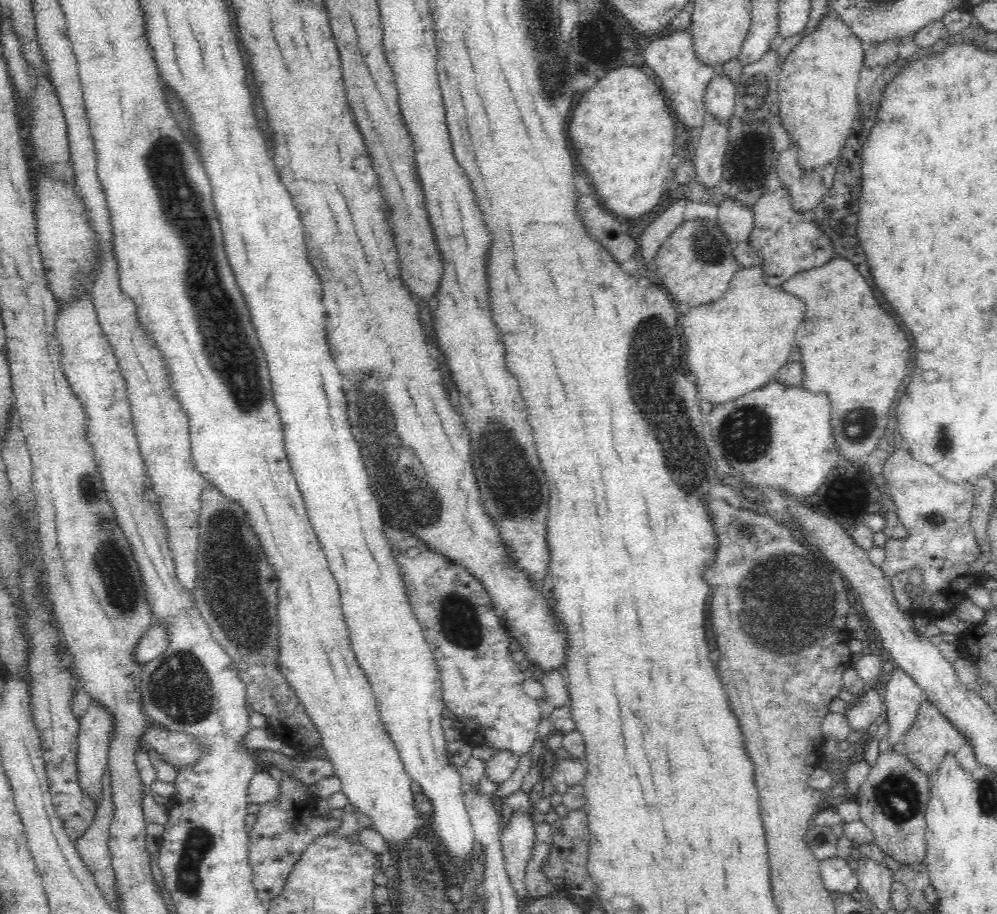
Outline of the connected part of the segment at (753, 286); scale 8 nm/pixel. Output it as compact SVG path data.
M762 265L741 268L718 300L688 307L688 314L681 315L680 332L688 347L686 364L698 376L700 398L714 404L730 402L776 379L778 370L788 362L806 306L781 286L770 287L764 280Z

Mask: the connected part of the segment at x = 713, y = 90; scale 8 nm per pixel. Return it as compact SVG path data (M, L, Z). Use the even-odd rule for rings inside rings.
M714 75L705 92L705 110L727 125L735 110L734 82L728 75Z

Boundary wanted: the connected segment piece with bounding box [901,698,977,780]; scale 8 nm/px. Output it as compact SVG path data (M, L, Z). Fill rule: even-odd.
M924 699L921 702L918 714L913 725L904 733L901 742L904 743L906 755L918 769L922 769L929 780L936 774L942 759L946 753L952 753L956 761L966 771L971 771L977 766L974 747L970 740L966 739L942 713L936 708L936 705Z

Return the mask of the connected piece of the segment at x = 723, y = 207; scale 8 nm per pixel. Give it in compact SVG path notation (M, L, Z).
M727 198L718 205L716 221L728 240L734 241L736 244L746 241L754 226L753 207L742 205L736 199Z

